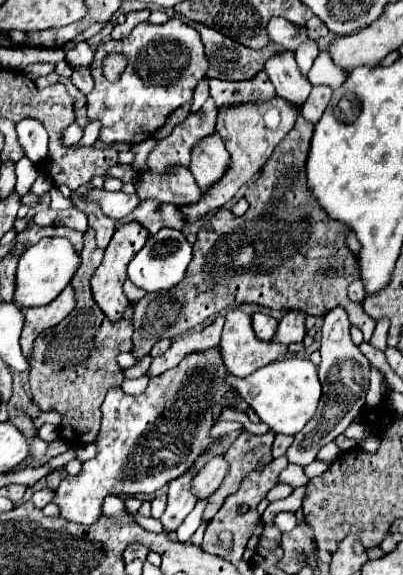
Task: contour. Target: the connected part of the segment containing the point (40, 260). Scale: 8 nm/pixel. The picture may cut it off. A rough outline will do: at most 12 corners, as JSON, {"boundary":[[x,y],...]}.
{"boundary":[[42,238],[18,260],[16,300],[50,304],[80,254],[66,238]]}

